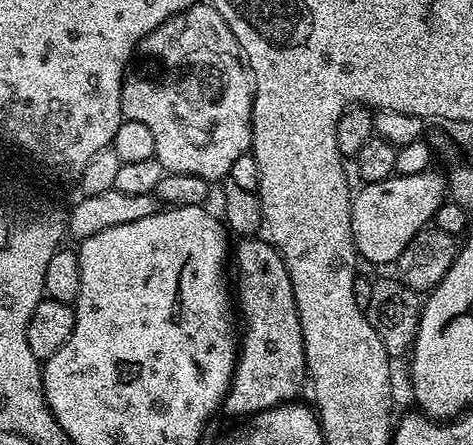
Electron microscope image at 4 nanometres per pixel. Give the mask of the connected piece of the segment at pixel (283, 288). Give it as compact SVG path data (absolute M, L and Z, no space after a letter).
M241 237L234 246L234 262L236 258L236 282L234 278L234 302L238 307L238 314L244 317L244 330L242 326L242 333L238 338L238 353L236 355L236 367L232 373L232 383L228 389L227 396L224 397L224 405L222 407L223 413L233 414L234 417L243 419L245 416L251 416L269 410L275 406L282 405L283 402L290 402L301 397L300 389L305 389L306 386L306 371L308 365L306 364L306 356L304 355L304 341L302 340L302 328L298 320L298 308L294 304L294 288L290 284L290 272L286 272L286 264L284 257L276 250L276 247L271 242L265 240L263 237Z

